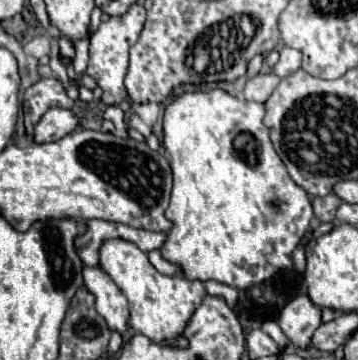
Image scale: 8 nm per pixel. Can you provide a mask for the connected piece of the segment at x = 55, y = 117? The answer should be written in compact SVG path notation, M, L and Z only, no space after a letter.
M50 109L44 113L44 117L34 127L34 141L46 143L46 141L58 141L60 137L72 133L78 125L78 119L68 109Z

